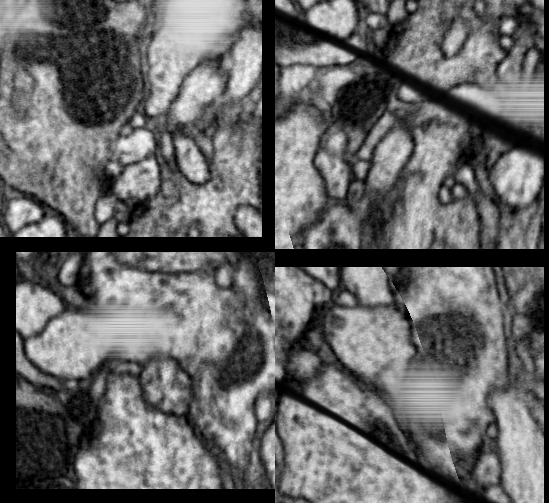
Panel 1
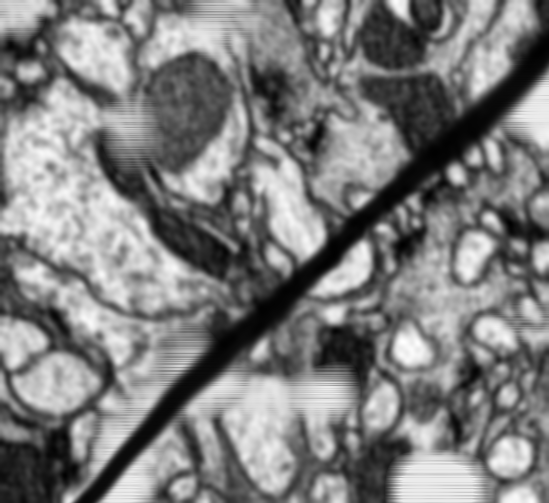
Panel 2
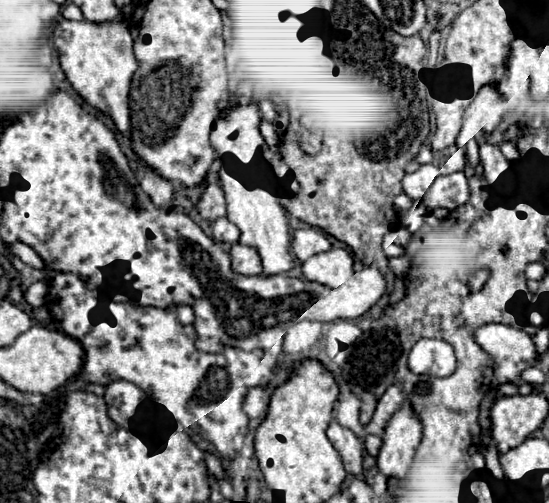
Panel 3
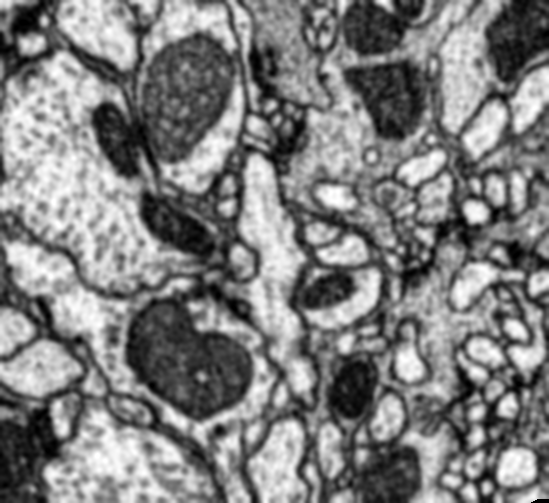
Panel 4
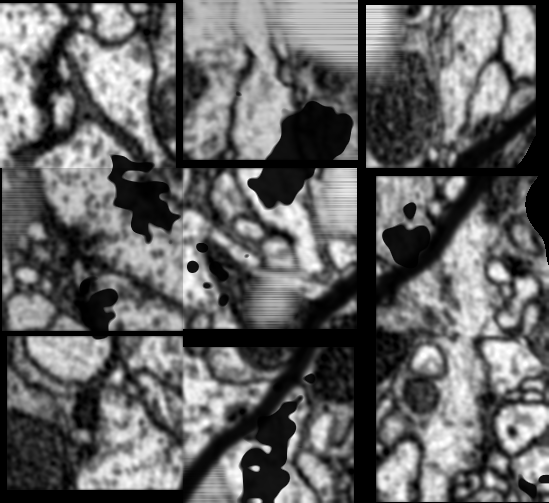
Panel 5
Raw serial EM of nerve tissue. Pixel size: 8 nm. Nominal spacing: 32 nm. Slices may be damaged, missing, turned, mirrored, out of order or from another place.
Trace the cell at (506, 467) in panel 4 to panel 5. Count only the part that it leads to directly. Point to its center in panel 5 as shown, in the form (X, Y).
(542, 470)

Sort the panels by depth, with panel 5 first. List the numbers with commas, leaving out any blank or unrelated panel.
5, 3, 1, 2, 4

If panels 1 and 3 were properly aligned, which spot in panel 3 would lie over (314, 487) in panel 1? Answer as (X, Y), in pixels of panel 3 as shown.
(33, 233)

